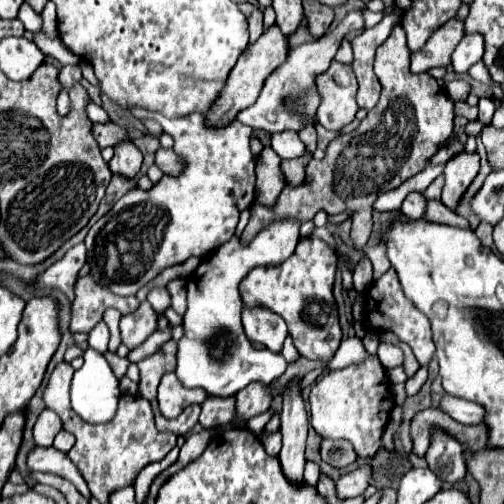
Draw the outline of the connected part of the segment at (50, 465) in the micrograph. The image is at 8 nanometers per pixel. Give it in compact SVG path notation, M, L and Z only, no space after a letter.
M37 446L37 448L29 454L27 464L29 464L29 468L35 470L35 472L51 472L51 474L57 474L57 476L61 476L61 478L67 478L69 482L75 484L75 488L77 488L85 498L91 496L87 484L85 484L85 480L81 480L77 468L73 468L73 464L69 464L67 454L55 450L53 446L51 446L51 448L41 448L41 446Z

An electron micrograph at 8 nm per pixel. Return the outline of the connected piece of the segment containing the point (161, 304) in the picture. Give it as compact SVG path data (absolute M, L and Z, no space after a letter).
M153 288L147 294L147 302L161 314L165 308L171 306L171 294L167 292L167 288Z

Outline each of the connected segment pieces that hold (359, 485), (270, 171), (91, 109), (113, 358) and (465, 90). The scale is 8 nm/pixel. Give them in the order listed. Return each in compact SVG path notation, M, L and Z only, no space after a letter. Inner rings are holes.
M363 462L355 470L343 474L341 478L335 480L335 492L341 500L361 496L365 488L369 486L369 476L371 476L371 464Z
M265 146L257 160L257 202L263 206L275 204L285 188L285 174L281 172L281 158L273 148Z
M91 102L91 104L87 106L87 114L89 114L89 118L91 118L93 122L97 122L97 124L107 124L107 122L111 122L111 118L107 116L107 112L105 112L99 104L95 104L95 102Z
M105 352L103 354L105 358L107 358L107 362L109 362L109 366L111 366L111 370L113 370L113 374L117 376L117 380L121 380L125 374L127 374L127 368L129 368L129 360L127 358L119 358L117 354L111 354L111 352Z
M451 80L451 82L447 82L445 90L447 90L447 96L449 96L449 100L451 100L453 104L455 104L455 102L465 102L467 96L469 96L471 84L465 82L465 80Z

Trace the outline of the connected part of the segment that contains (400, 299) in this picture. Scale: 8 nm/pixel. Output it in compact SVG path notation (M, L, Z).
M393 268L389 272L385 272L377 282L373 282L373 286L367 290L365 324L369 330L377 330L377 332L379 330L391 330L391 332L395 332L403 342L407 342L413 348L421 366L427 366L435 354L429 318L423 312L419 312L415 308L415 304L405 296L405 292L397 280L397 272L393 272Z

